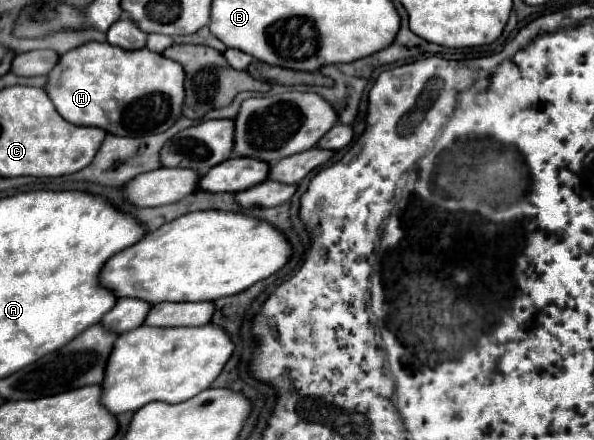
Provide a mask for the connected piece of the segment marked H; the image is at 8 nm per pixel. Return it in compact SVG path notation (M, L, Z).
M85 43L59 57L45 91L59 115L73 125L99 127L119 137L163 133L181 117L183 67L147 47L127 51L109 43Z

